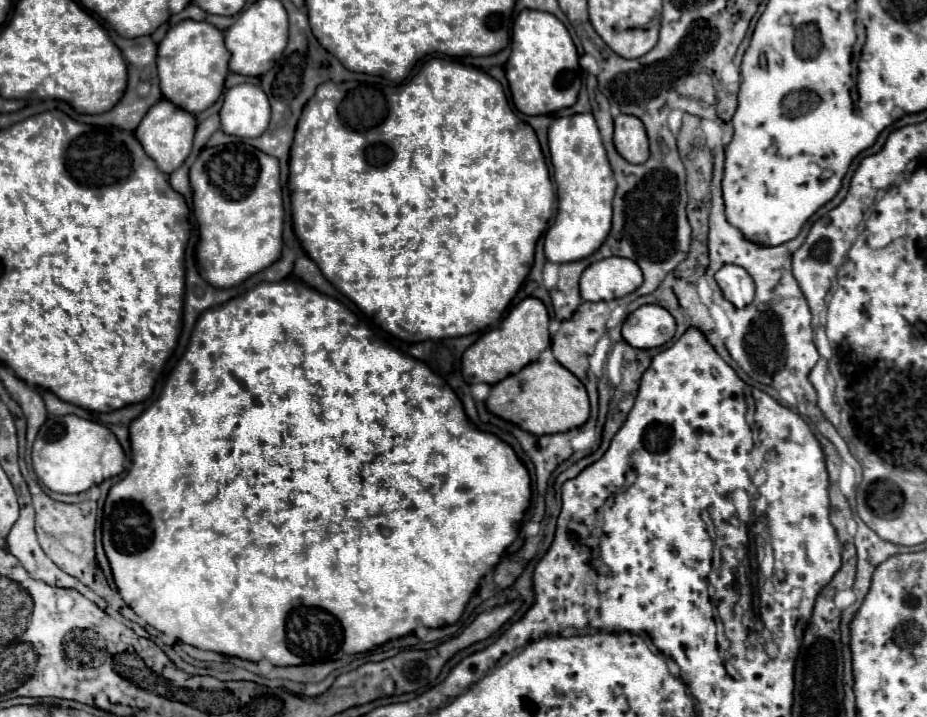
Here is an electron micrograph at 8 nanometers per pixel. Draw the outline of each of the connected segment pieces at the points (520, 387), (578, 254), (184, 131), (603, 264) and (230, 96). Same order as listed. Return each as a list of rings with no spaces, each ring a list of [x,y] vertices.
[[[546,351],[538,361],[526,365],[522,375],[510,375],[504,381],[492,385],[492,391],[486,399],[486,407],[532,435],[548,435],[562,433],[584,425],[590,417],[590,401],[586,387],[578,381],[574,373],[562,367],[550,351]]]
[[[592,113],[556,119],[548,131],[548,145],[558,187],[558,215],[554,225],[546,231],[544,253],[552,263],[580,261],[592,255],[612,229],[612,197],[616,191],[614,173]]]
[[[162,99],[158,101],[154,107],[150,107],[150,111],[146,113],[146,117],[142,119],[142,123],[136,129],[138,141],[142,143],[144,151],[158,163],[160,171],[164,173],[172,173],[176,171],[186,157],[192,151],[192,139],[194,139],[194,131],[196,131],[196,117],[180,107],[176,107],[172,101]]]
[[[608,257],[582,273],[580,295],[584,301],[612,301],[638,289],[642,281],[642,271],[632,259]]]
[[[242,83],[226,91],[220,109],[222,131],[236,137],[260,137],[270,123],[270,101],[262,87]]]

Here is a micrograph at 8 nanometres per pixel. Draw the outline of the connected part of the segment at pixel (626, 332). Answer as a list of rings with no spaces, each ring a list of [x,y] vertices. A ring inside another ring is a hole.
[[[642,305],[622,325],[622,337],[636,349],[652,349],[674,337],[676,319],[660,305]]]

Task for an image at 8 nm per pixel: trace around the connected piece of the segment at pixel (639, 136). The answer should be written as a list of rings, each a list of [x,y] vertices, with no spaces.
[[[618,115],[614,119],[614,145],[630,163],[644,163],[650,155],[644,123],[634,115]]]

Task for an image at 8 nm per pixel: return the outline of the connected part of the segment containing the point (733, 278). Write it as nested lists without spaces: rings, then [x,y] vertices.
[[[724,265],[716,273],[716,283],[720,285],[724,297],[736,307],[746,307],[754,299],[754,281],[746,269],[738,265]]]

